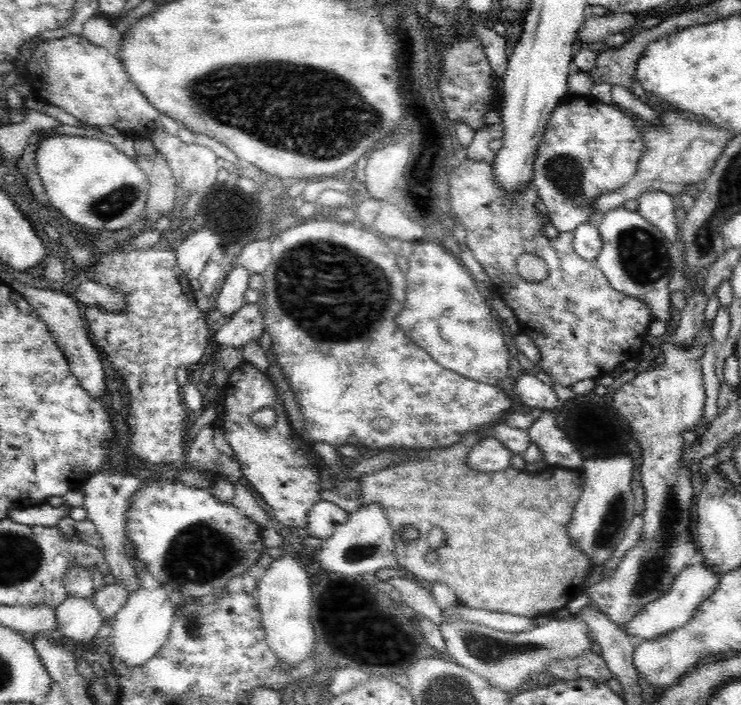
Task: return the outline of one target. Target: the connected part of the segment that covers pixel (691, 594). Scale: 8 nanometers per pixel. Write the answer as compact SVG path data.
M703 562L684 568L672 582L670 590L667 590L666 594L662 594L658 600L646 604L644 610L638 612L630 622L622 624L622 630L640 641L655 639L679 626L684 626L693 617L698 606L714 594L714 590L718 588L718 582L722 578L723 576L716 573L708 563Z

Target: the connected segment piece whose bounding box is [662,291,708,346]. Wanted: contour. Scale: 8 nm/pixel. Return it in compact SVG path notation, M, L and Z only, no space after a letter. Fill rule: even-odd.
M704 291L690 295L685 307L680 311L680 320L675 334L662 336L662 340L668 340L677 346L690 346L697 332L703 327L706 304L708 304L708 295Z

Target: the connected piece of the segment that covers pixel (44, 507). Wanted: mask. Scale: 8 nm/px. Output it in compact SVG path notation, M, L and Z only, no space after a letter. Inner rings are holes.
M47 502L18 508L9 512L9 517L14 522L28 526L54 526L60 519L69 517L72 506L64 504L60 507L52 507Z

